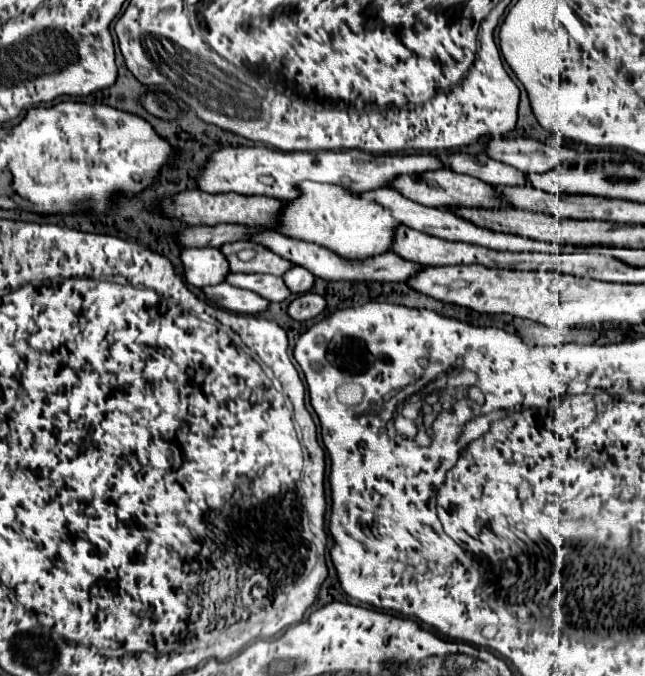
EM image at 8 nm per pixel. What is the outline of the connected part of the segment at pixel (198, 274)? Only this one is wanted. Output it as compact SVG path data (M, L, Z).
M186 248L182 250L182 264L186 282L204 288L204 286L216 286L226 280L230 274L228 258L218 248Z

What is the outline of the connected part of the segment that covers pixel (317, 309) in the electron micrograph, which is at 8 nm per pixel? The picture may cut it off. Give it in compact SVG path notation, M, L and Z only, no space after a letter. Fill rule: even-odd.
M308 292L308 294L302 294L296 300L292 300L292 304L288 306L288 314L294 320L304 322L304 320L316 318L320 312L324 312L324 308L326 308L326 298L320 294Z

